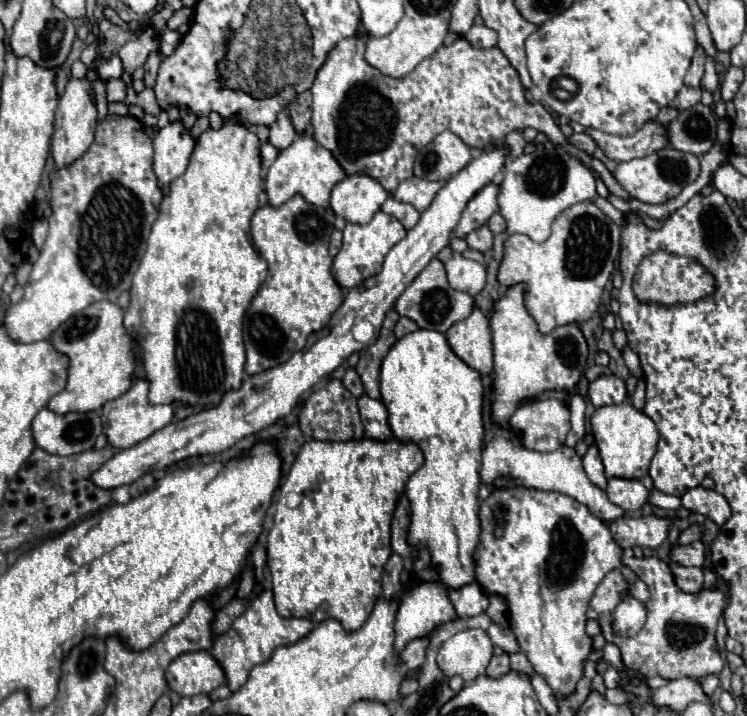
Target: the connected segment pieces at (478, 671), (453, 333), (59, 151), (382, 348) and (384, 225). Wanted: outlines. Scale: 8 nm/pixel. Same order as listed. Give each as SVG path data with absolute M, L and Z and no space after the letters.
M466 629L442 643L436 661L446 677L460 675L470 683L486 673L492 653L494 645L484 629Z
M474 305L474 311L464 321L452 325L446 331L446 339L452 351L480 375L488 375L492 371L492 335L488 317L484 311Z
M96 67L88 69L84 79L70 79L64 95L58 101L58 109L56 109L56 125L54 125L54 135L52 135L52 157L56 167L66 167L72 161L76 161L94 141L94 131L96 131L96 123L98 123L98 111L96 105L92 103L90 95L94 91L94 81L98 79L98 71Z
M388 311L386 313L386 319L382 323L382 329L380 329L380 335L378 339L368 345L366 349L360 351L360 361L356 365L356 371L364 383L364 391L368 397L372 399L380 399L380 391L378 391L378 375L380 375L380 363L386 355L386 351L394 345L396 337L394 337L394 319L398 321L398 313L396 311Z
M378 211L370 223L366 225L358 225L358 223L346 223L344 227L344 243L340 253L334 257L334 267L332 273L336 277L336 281L340 283L340 287L356 287L360 285L366 277L376 275L382 267L382 261L386 257L386 253L406 235L404 225L400 225L400 221L396 221L396 217L388 217L384 211Z

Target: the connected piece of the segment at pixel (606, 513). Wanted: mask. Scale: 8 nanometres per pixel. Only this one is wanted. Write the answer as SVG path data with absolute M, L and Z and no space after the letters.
M496 435L482 451L480 481L490 485L498 477L510 477L510 475L512 475L512 479L522 483L522 487L534 487L534 489L542 489L542 491L558 491L558 493L568 495L568 497L580 501L582 505L586 505L602 521L614 521L624 515L624 509L614 505L602 489L598 489L594 483L590 483L590 479L584 473L582 459L578 457L578 453L572 447L562 445L560 449L556 449L552 453L540 453L540 451L526 449L522 443L508 439L506 435Z

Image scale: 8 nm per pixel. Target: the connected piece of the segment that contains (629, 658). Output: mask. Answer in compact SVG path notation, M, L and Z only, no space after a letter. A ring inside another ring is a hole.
M624 549L622 563L628 565L638 579L642 579L648 585L650 599L646 603L648 619L644 623L644 631L640 631L634 637L622 637L614 633L612 621L602 619L602 599L598 601L596 613L598 613L598 623L602 627L602 633L606 641L616 643L622 651L624 665L630 669L640 671L646 677L666 677L666 679L678 679L678 677L696 677L702 679L710 673L720 673L724 663L722 657L716 649L716 625L718 619L724 613L724 605L728 605L728 585L724 581L718 581L712 589L702 589L700 593L684 593L668 567L666 561L660 557L634 557L632 549ZM676 631L678 631L678 641L676 641Z

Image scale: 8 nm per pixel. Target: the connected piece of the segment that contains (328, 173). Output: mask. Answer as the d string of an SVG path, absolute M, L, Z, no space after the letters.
M300 133L296 141L290 147L282 149L276 161L270 165L266 175L266 193L270 197L272 207L282 205L296 193L300 193L312 205L328 207L332 187L344 177L346 173L344 169L340 169L340 163L336 161L336 157L332 157L332 153L328 153L328 149L324 149L322 145L316 145L316 139L312 137L312 133Z

